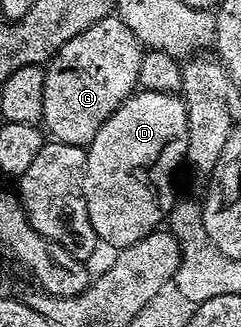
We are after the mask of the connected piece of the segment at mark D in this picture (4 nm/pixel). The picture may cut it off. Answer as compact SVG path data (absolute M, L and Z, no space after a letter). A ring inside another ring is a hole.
M138 90L136 93L130 95L123 105L119 105L119 109L115 109L115 113L111 113L109 120L99 129L99 133L95 133L95 137L87 144L85 169L79 179L81 190L85 192L85 204L87 205L87 213L91 217L91 225L95 229L97 238L102 244L110 243L113 249L120 249L127 245L135 245L135 241L147 237L152 231L156 231L162 226L163 220L173 207L175 200L175 193L173 193L173 174L176 173L177 166L182 166L185 150L190 142L191 116L187 113L185 100L180 94Z

